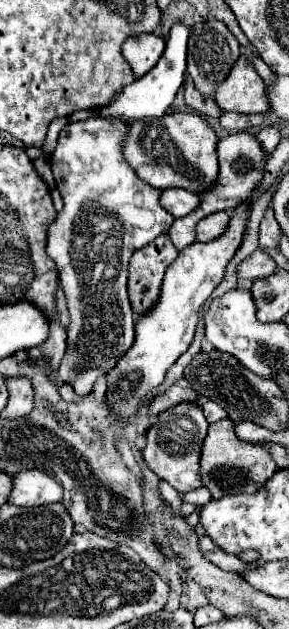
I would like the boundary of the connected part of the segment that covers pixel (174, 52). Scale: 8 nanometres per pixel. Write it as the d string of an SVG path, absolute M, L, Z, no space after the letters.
M178 22L175 23L169 31L169 41L167 41L167 49L161 55L159 63L143 77L135 79L133 83L129 83L127 87L123 87L107 105L99 107L95 111L97 117L107 119L107 121L137 121L137 119L151 119L151 117L161 117L167 113L167 109L171 107L179 87L183 85L183 73L187 69L187 39L189 39L189 27Z

